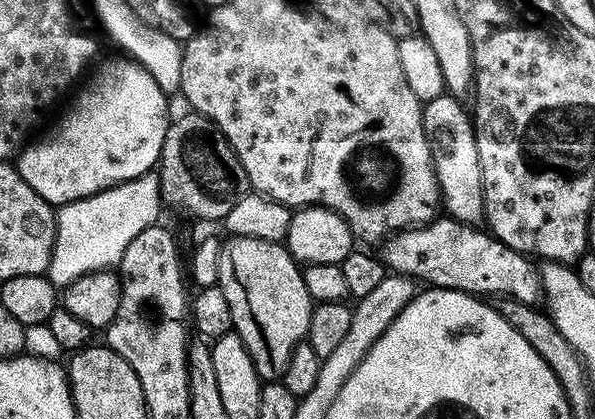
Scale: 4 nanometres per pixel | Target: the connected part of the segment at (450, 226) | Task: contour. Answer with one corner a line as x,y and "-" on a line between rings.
438,217
432,223
425,223
423,227
412,227
409,231
391,235
381,244
380,258
393,274
405,275
415,281
423,279
426,282
423,284
433,285
438,289
467,291
475,297
509,297
521,303
537,304
542,295
542,281
536,267
533,267
535,264
519,251
506,247
485,230
478,230
482,229
469,223
461,223
458,219

